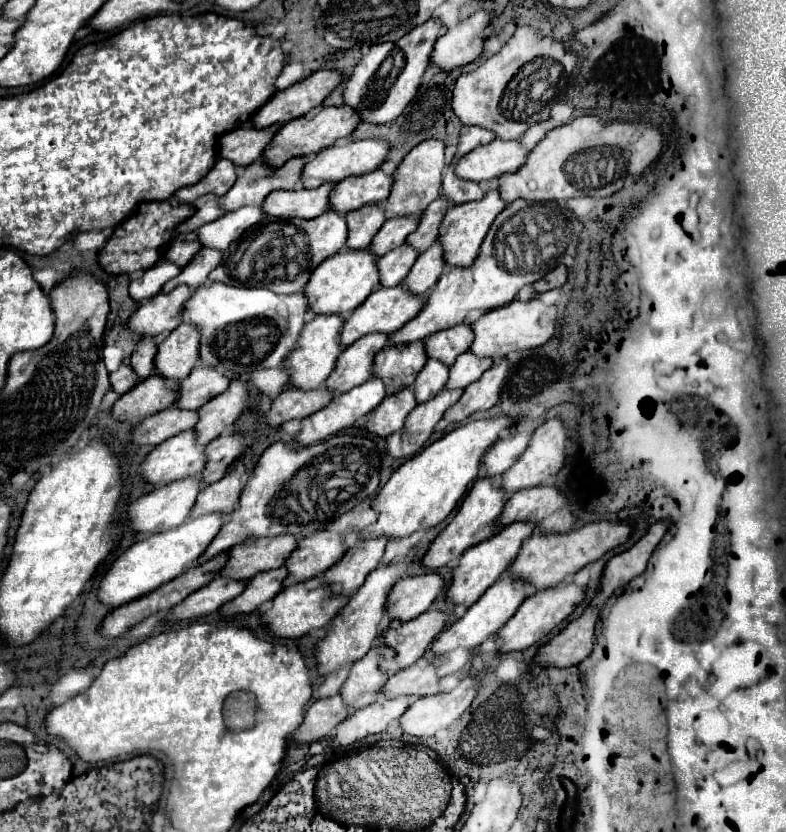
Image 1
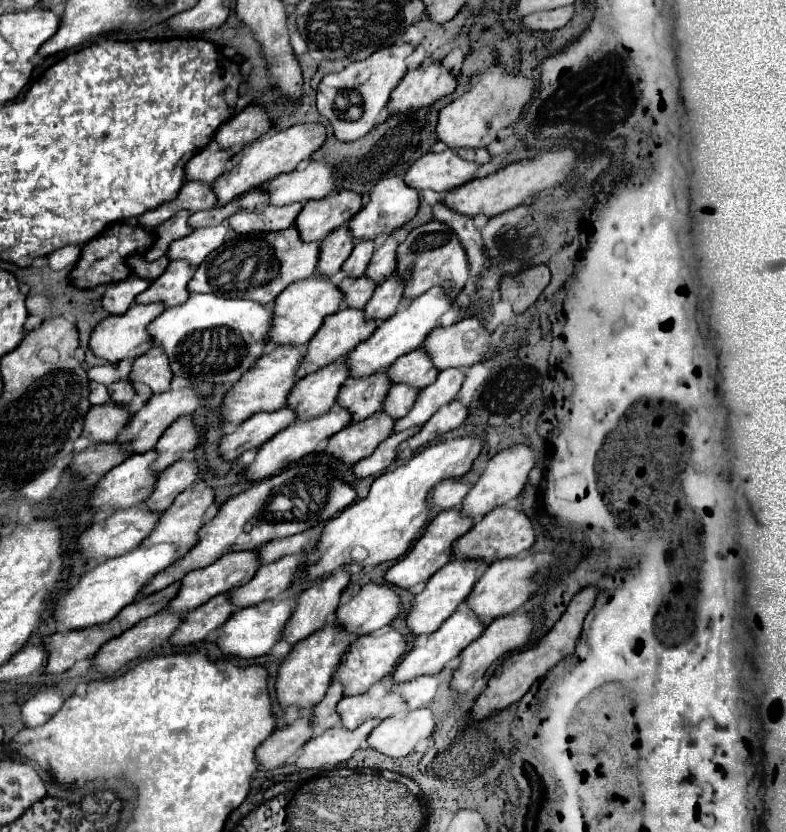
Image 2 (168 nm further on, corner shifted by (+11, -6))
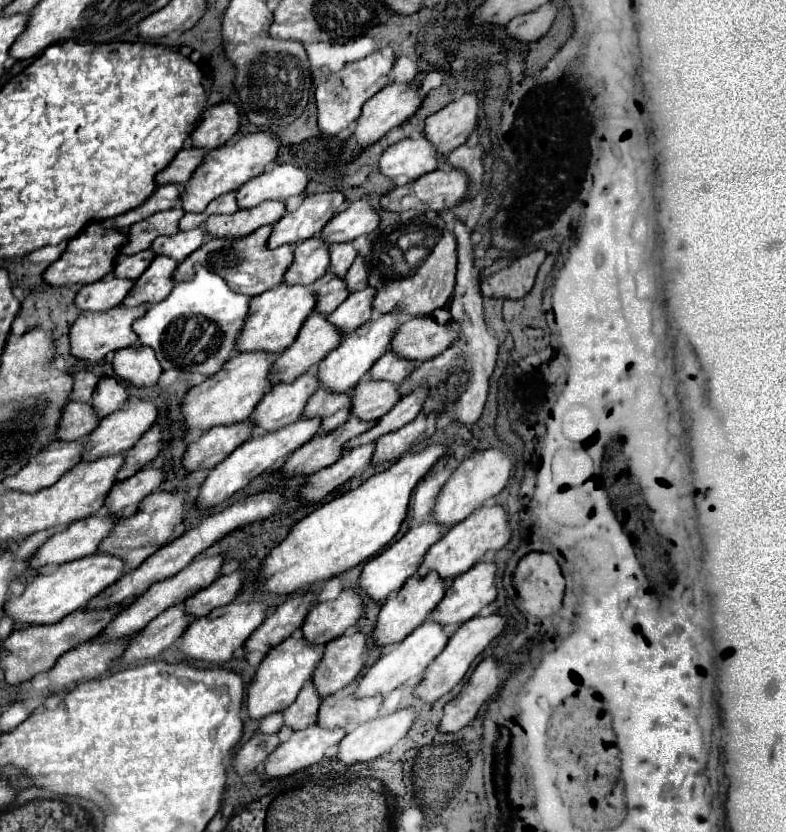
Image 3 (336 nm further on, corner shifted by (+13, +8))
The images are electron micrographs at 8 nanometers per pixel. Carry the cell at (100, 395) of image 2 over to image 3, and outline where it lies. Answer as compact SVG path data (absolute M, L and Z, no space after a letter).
M90 371L76 373L70 399L72 401L86 401L86 403L90 403L90 397L92 397L92 393L96 389L96 383L98 383L98 377L94 373L90 373Z

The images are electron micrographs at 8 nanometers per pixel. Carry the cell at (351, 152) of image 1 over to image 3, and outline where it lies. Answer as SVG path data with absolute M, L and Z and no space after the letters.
M274 165L270 171L250 179L238 189L238 209L250 209L262 201L278 199L284 201L292 195L302 195L308 177L296 165Z

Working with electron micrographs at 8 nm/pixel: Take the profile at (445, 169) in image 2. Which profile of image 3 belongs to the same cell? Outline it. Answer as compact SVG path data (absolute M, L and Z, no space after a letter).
M426 137L416 139L402 139L390 145L378 163L382 175L386 175L391 182L402 186L408 181L414 181L434 169L438 169L442 159L438 157L436 149L430 145Z

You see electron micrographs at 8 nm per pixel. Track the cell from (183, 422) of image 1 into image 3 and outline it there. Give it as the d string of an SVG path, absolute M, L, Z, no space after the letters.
M54 441L46 445L46 449L38 453L38 457L30 459L26 467L22 467L18 473L6 477L2 485L20 493L36 493L44 487L50 487L66 471L80 463L82 449L84 445L80 441Z

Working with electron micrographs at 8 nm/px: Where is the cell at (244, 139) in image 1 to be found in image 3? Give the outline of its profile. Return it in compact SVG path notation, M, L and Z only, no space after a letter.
M196 147L180 149L176 153L174 161L170 161L170 165L166 169L162 169L162 173L158 173L158 177L156 177L158 185L166 185L166 183L186 185L186 181L190 179L190 175L202 163L204 157L206 157L206 153L202 149L196 149Z

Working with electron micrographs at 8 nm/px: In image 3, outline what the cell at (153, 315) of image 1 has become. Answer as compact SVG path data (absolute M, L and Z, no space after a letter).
M146 305L138 307L112 307L106 313L82 313L78 321L70 327L70 353L76 359L88 359L88 361L100 361L110 351L118 351L124 347L130 347L138 341L136 333L132 331L132 323L140 319L146 313Z

